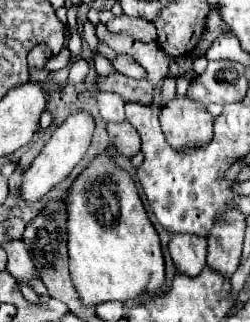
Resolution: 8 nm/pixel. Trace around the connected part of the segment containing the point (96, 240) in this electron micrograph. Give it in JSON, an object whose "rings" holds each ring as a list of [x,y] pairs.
{"rings":[[[97,154],[89,166],[77,176],[71,184],[67,198],[67,248],[69,248],[69,272],[73,276],[73,284],[81,296],[85,306],[97,306],[109,300],[135,300],[145,290],[157,292],[165,284],[165,260],[161,254],[159,236],[143,208],[143,202],[137,194],[137,186],[131,174],[117,166],[117,162],[107,154]]]}

